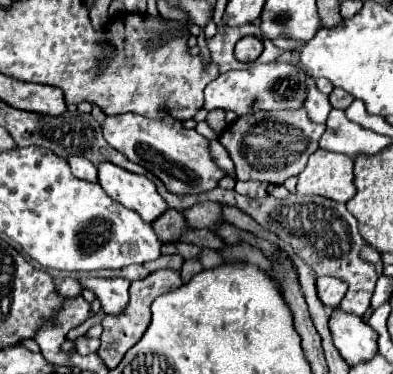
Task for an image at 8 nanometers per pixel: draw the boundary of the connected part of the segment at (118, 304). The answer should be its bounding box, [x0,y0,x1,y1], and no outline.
[81,277,129,315]

